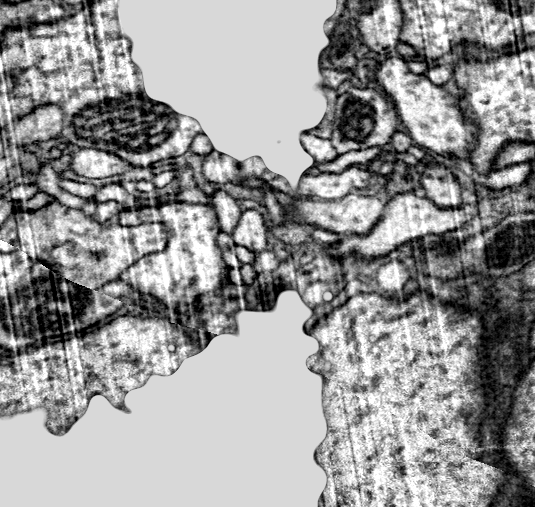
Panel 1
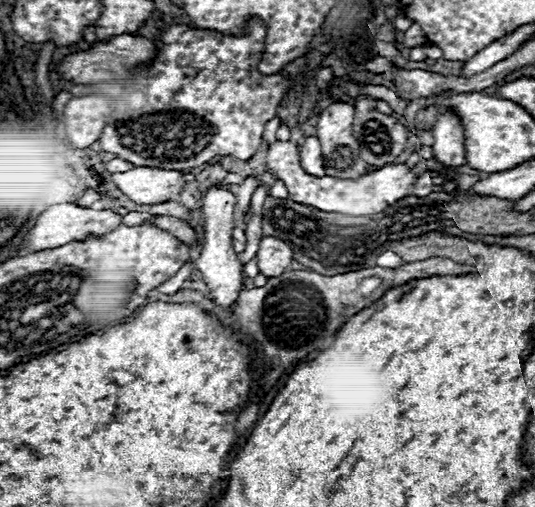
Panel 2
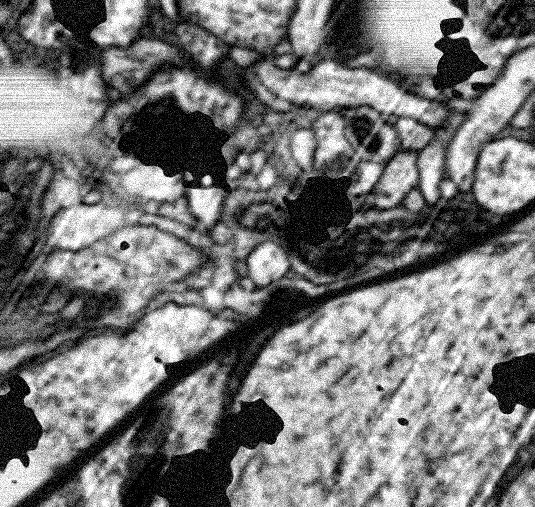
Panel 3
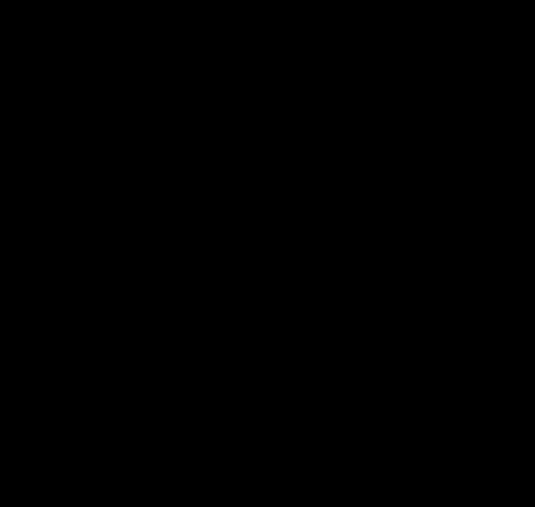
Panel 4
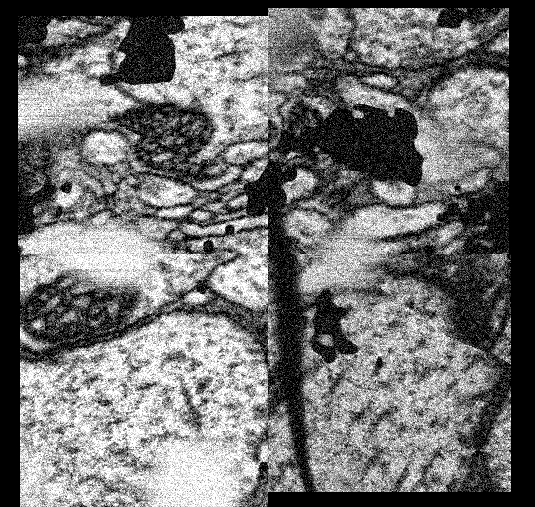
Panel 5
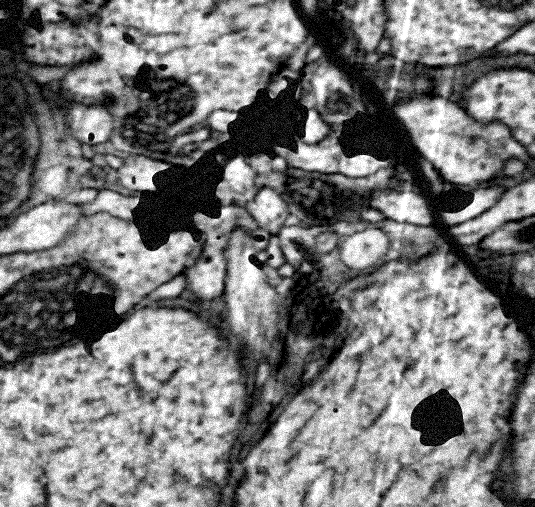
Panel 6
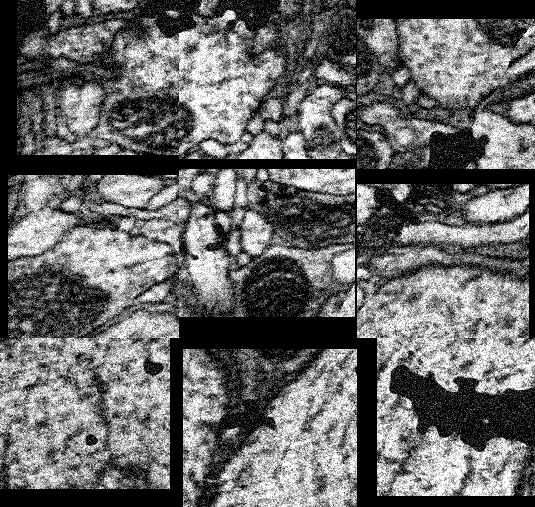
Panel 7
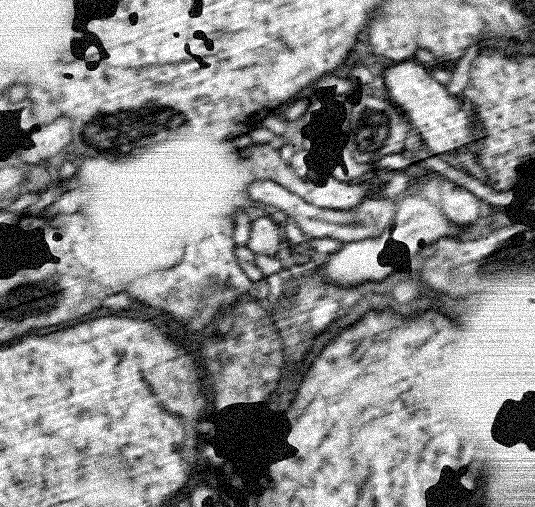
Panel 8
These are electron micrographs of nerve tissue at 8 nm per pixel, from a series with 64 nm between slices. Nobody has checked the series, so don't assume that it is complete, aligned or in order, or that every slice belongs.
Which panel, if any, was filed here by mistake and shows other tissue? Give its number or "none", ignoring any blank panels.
none

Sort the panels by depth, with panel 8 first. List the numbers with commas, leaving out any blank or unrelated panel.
8, 1, 5, 6, 7, 2, 3

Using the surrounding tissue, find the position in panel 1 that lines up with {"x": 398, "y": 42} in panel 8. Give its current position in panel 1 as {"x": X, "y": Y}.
{"x": 384, "y": 35}

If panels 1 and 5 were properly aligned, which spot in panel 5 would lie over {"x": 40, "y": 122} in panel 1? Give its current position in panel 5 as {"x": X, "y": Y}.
{"x": 101, "y": 152}

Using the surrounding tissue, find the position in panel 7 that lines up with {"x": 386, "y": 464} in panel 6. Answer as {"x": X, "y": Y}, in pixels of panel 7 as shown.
{"x": 395, "y": 428}

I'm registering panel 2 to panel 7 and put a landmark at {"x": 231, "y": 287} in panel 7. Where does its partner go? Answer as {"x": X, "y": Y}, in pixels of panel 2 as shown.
{"x": 249, "y": 311}

